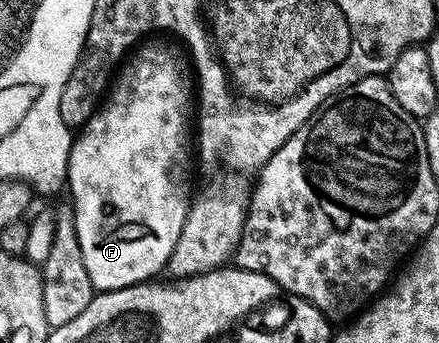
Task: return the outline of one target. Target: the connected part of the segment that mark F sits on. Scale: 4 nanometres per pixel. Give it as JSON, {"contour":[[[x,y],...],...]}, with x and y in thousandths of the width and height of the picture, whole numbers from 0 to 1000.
{"contour":[[[392,122],[394,128],[335,125],[312,134],[289,163],[287,181],[271,198],[232,309],[212,324],[200,362],[166,402],[164,443],[155,452],[150,545],[153,554],[164,554],[164,569],[173,577],[169,612],[178,668],[178,714],[187,714],[187,761],[196,761],[196,796],[205,796],[205,819],[221,851],[267,848],[280,837],[301,837],[308,825],[339,822],[349,808],[362,805],[355,799],[362,790],[371,793],[383,776],[383,755],[396,738],[401,706],[415,679],[415,656],[428,630],[433,601],[428,566],[437,557],[437,475],[428,466],[428,417],[419,408],[419,347],[433,344],[435,335],[440,344],[442,335],[442,207],[431,175],[421,169],[412,140],[399,122]]]}

